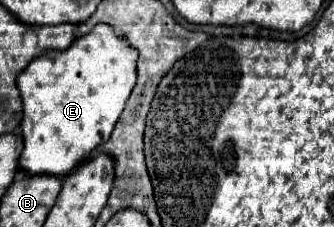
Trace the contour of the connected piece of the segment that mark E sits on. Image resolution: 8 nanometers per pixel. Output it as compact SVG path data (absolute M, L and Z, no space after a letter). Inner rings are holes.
M97 23L91 33L75 39L63 51L49 49L47 53L35 57L17 77L17 87L23 99L21 135L25 141L19 167L31 175L47 173L61 177L67 175L81 159L85 159L99 143L107 141L137 83L137 59L137 49L131 47L125 37L115 35L107 23Z

